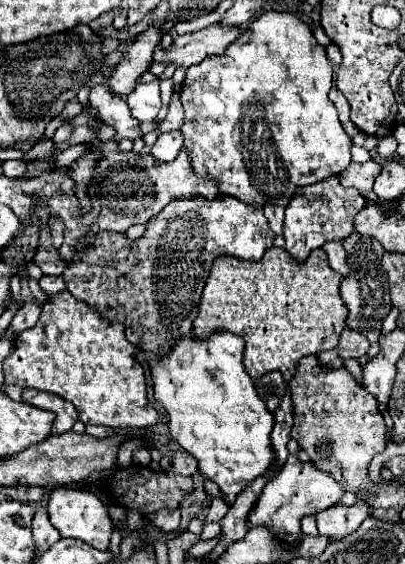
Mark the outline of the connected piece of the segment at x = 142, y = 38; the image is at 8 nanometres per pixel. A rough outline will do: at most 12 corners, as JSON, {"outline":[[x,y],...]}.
{"outline":[[159,20],[125,50],[111,78],[111,90],[127,96],[149,70],[161,40]]}

